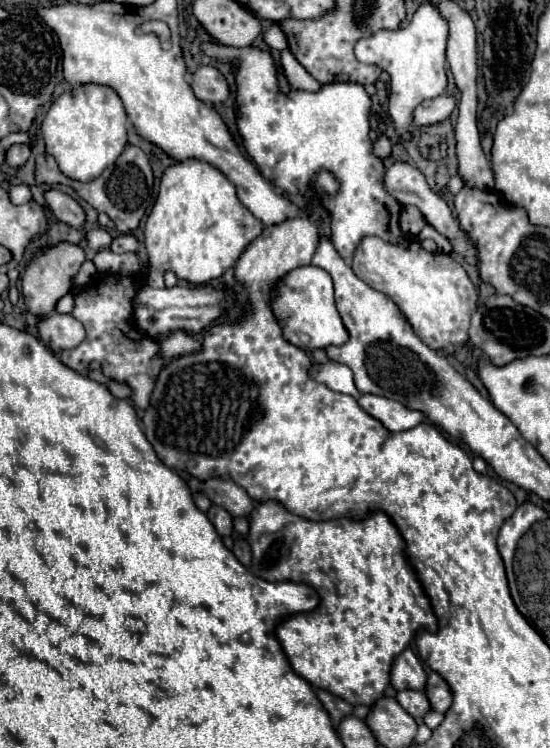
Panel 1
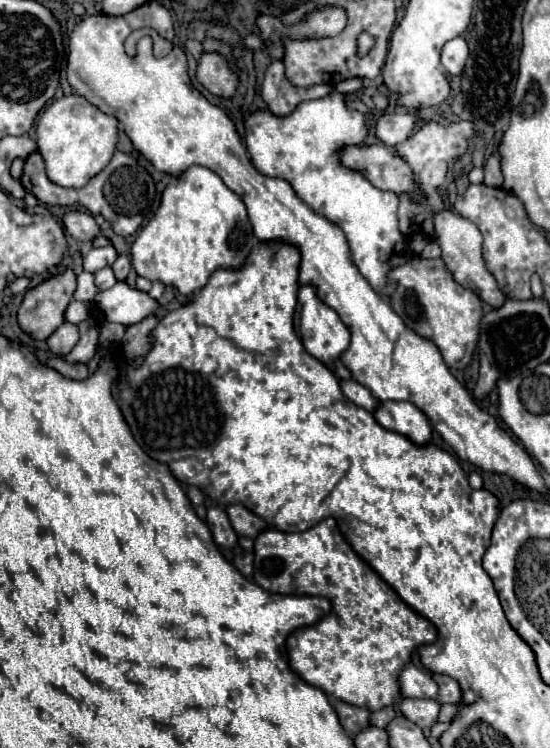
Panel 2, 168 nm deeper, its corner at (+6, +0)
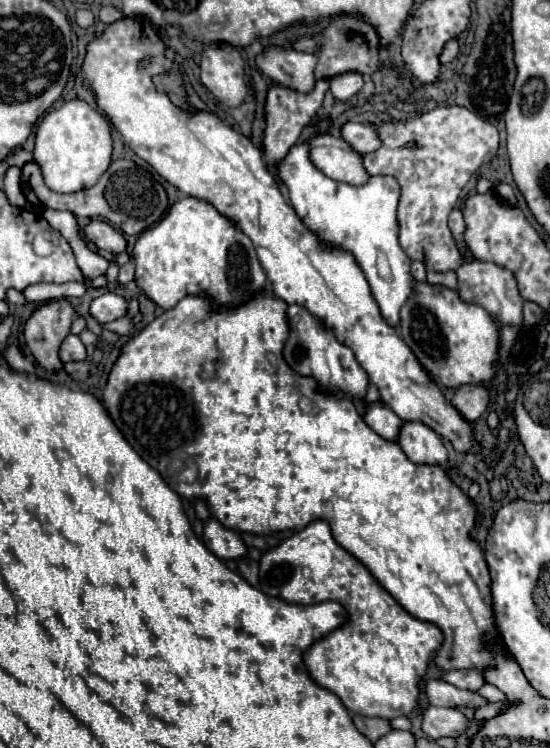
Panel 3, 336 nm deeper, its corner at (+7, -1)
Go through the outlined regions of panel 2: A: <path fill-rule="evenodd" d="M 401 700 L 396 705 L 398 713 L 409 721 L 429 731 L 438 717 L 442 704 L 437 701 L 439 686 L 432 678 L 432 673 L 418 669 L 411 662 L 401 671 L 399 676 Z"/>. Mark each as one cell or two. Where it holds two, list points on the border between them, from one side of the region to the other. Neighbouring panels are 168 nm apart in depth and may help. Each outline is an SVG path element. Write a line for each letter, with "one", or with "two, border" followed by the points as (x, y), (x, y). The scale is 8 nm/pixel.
A: two, border (402, 698), (425, 697), (436, 700)

